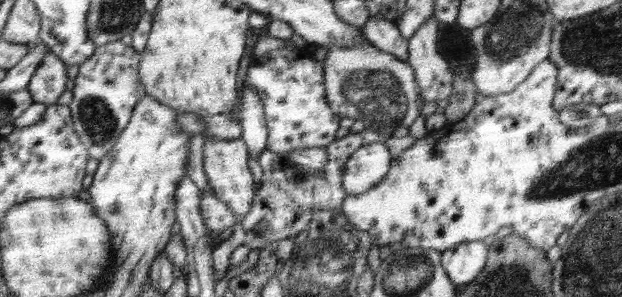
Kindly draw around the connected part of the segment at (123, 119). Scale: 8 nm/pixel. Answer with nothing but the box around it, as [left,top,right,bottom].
[68,40,146,160]

